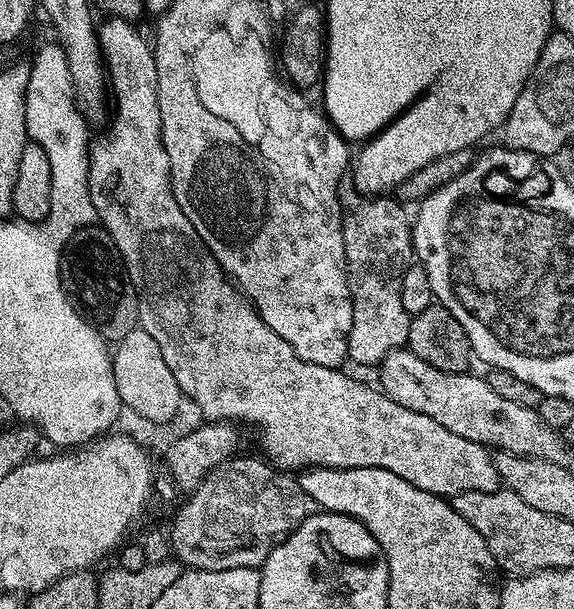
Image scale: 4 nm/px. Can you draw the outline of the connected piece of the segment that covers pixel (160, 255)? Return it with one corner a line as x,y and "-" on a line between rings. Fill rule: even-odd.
112,17
106,18
107,22
98,26
97,32
99,34
99,45
103,49
103,64
107,71
107,79
109,82
109,93
113,98
113,116
110,118
109,124
106,126
107,133
103,133
98,138
97,136
91,143
91,158
89,159
89,195
91,196
91,202
95,208
97,214
98,224
102,225
104,229
109,231
109,235
117,243
117,251
121,251
123,256
123,262
127,264
127,273
131,277
133,287
137,291
139,296
139,324
138,328
149,331
149,335
153,335
153,339
157,339
157,347
161,347
161,355
165,355
165,363
169,363
169,371
173,371
173,379
177,379
180,391
183,392
184,398
188,402
192,401
201,412
204,413
208,422
213,421
226,421
228,423
240,423
244,421
247,425
259,425
259,441
263,444
263,449
266,460
270,464
284,470
284,471
299,471
304,467
322,467
325,469
352,469
353,467
381,467
385,471
393,471
393,475
401,475
401,479
405,479
405,483
413,483
413,487
421,487
421,491
429,491
433,495
444,499
450,499
461,495
461,491
489,491
493,492
494,489
500,488
501,480
499,478
498,467
496,465
496,458
493,456
492,450
488,449
486,445
481,443
473,443
473,439
461,439
461,435
453,435
453,431
445,431
445,427
441,427
441,423
437,423
437,419
429,419
429,415
421,415
417,411
409,411
409,407
401,407
397,404
392,397
387,396
383,392
382,388
376,387
374,384
366,385
363,381
358,381
355,377
350,377
349,374
343,373
342,368
330,369
329,367
321,367
317,363
309,363
305,359
301,359
301,355
297,355
297,351
293,351
293,347
289,347
289,343
285,343
285,339
281,339
281,335
277,335
277,331
273,331
273,327
269,327
269,323
265,323
265,319
261,317
258,310
255,309
254,304
248,301
246,293
242,289
236,287
229,280
223,268
217,263
217,259
209,251
209,247
205,247
203,240
197,235
197,231
193,227
193,223
185,215
185,211
181,211
181,207
177,203
177,199
173,195
173,187
171,186
171,168
169,167
169,155
165,155
165,143
163,142
163,120
161,119
161,107
157,103
157,63
155,62
155,54
153,52
153,45
150,40
147,41
139,34
138,24
132,23
125,17

